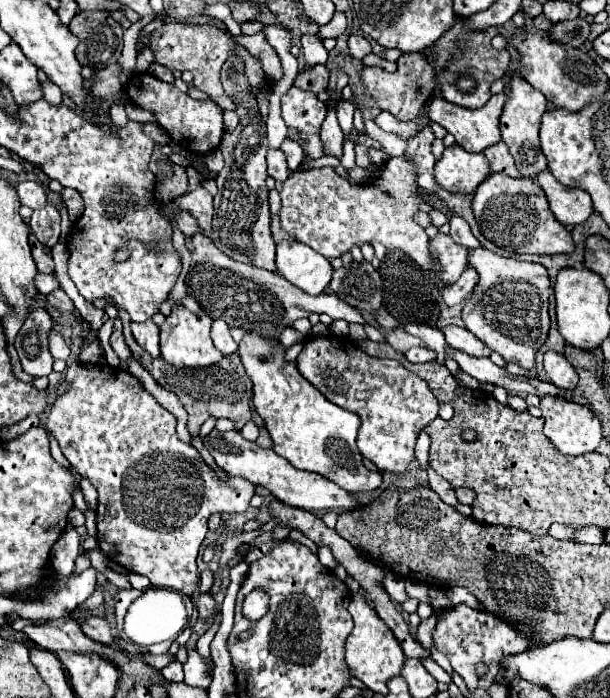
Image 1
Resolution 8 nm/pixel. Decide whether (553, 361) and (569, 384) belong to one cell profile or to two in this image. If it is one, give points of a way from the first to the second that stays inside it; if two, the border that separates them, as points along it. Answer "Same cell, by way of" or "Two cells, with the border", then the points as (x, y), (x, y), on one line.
Same cell, by way of (557, 375)

